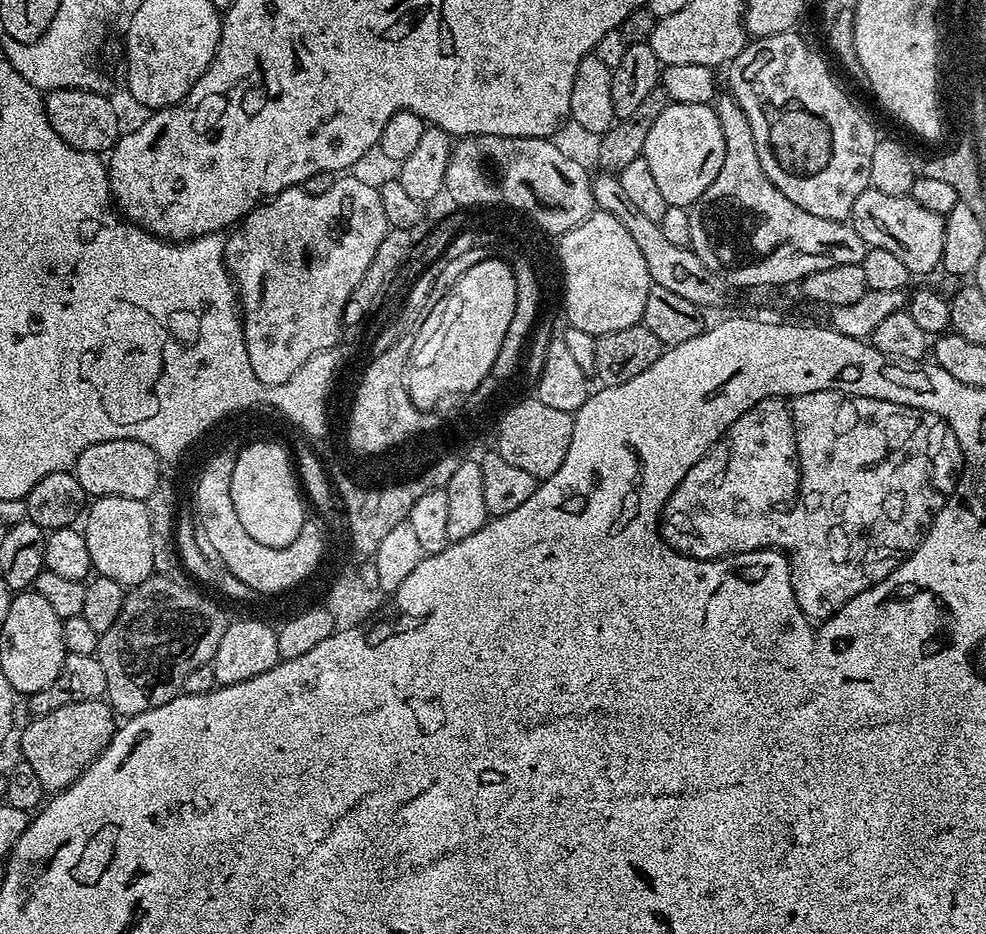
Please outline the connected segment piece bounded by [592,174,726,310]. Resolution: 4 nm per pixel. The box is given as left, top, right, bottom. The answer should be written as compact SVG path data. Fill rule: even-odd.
M600 174L600 177L597 175L592 182L592 193L599 211L614 214L614 218L618 218L618 222L622 222L622 226L630 230L630 238L638 242L638 250L642 250L642 258L646 258L646 270L650 270L653 284L662 286L662 290L671 290L673 294L686 298L686 302L694 302L701 310L716 308L723 302L726 291L724 281L717 273L708 269L706 262L702 262L702 258L698 258L698 254L693 252L691 247L672 245L662 235L657 221L646 218L646 214L638 212L637 207L630 202L630 198L626 198L619 175Z

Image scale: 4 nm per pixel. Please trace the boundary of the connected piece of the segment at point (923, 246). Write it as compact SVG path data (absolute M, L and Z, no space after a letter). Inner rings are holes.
M869 186L865 192L858 194L850 213L852 229L867 242L869 248L881 248L894 254L906 266L912 274L918 272L932 272L941 267L942 246L946 242L946 230L944 229L945 217L934 210L928 210L912 199L911 195L895 196L894 194L882 194L882 190Z

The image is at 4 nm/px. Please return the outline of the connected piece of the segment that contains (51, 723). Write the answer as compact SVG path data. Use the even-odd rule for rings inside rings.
M103 699L70 702L70 706L58 706L58 710L50 710L50 714L29 721L20 736L19 755L38 773L48 794L63 792L70 787L112 741L118 727L112 705Z

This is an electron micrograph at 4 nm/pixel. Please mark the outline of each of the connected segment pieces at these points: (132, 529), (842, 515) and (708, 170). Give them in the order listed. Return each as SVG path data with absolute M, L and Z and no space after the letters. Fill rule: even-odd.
M97 496L87 505L83 520L82 531L86 547L90 550L92 572L96 576L114 578L114 582L119 584L135 586L156 572L150 514L145 501L121 496Z
M818 390L810 394L798 394L797 396L771 396L762 402L758 402L750 410L746 410L746 414L742 414L736 419L730 427L718 438L718 442L714 442L714 446L710 446L710 450L706 450L706 454L702 454L702 458L698 458L698 462L694 462L694 466L690 466L690 470L686 470L686 478L682 478L682 482L678 482L678 486L670 494L670 498L664 504L664 510L658 520L658 531L660 537L675 552L681 552L684 556L689 556L695 560L720 560L724 556L737 556L740 552L753 552L754 550L762 550L763 548L775 548L778 552L783 552L786 557L786 568L788 580L792 584L792 593L798 602L798 606L803 610L805 616L816 622L823 622L829 616L833 616L836 611L841 608L850 598L854 598L859 592L865 592L867 588L872 588L879 580L886 579L904 559L910 555L920 543L924 541L924 536L928 533L928 527L934 522L934 518L942 510L942 506L956 490L956 483L960 480L960 473L964 471L964 455L960 449L958 438L954 434L954 430L950 425L944 423L942 417L934 414L930 410L922 410L921 408L911 408L905 404L898 402L886 402L882 398L866 398L865 396L847 396L845 392L835 392L834 390Z
M669 103L668 108L658 115L654 126L650 126L643 155L646 162L650 162L650 170L668 205L688 208L695 204L702 194L706 194L706 186L718 178L722 158L726 158L726 142L722 138L722 126L715 107L712 104Z

